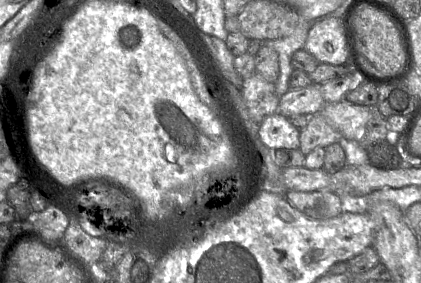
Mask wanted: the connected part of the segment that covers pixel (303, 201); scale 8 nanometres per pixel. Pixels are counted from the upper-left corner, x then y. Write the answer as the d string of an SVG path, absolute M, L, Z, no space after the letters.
M331 190L287 191L285 198L292 206L312 219L330 219L342 212L341 198Z

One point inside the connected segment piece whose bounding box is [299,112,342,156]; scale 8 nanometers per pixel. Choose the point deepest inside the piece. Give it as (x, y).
(318, 133)

